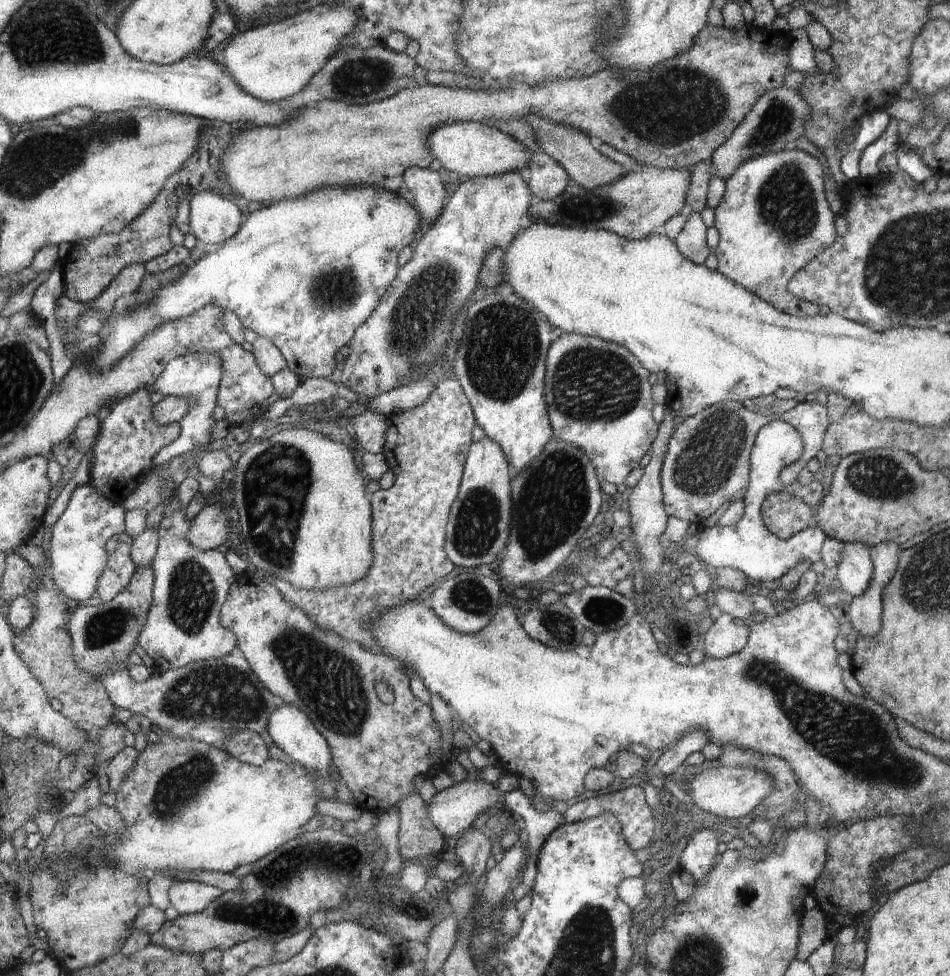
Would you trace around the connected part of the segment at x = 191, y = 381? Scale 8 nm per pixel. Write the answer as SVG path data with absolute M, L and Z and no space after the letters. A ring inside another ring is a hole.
M204 352L202 355L189 353L182 358L174 358L166 366L162 375L154 382L151 392L158 392L162 396L177 397L191 400L191 409L181 419L181 435L179 441L162 448L153 459L153 465L160 467L171 459L181 456L199 447L208 447L210 433L216 420L212 417L214 408L217 407L217 393L224 373L223 359L217 353Z

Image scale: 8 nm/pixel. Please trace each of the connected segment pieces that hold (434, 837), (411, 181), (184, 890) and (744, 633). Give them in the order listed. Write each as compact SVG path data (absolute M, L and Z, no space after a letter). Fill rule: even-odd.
M419 792L402 798L396 808L400 818L398 850L402 859L415 862L416 858L420 858L419 862L429 862L423 859L428 854L434 854L438 858L450 841L442 837L428 819L425 803Z
M411 167L404 172L400 194L418 212L426 229L435 224L448 202L444 200L446 190L438 172L430 171L426 167Z
M177 880L169 891L169 900L182 915L192 915L204 911L208 904L215 902L225 893L218 888L197 881Z
M722 613L714 621L704 635L707 658L724 659L741 652L747 646L750 630L744 619Z

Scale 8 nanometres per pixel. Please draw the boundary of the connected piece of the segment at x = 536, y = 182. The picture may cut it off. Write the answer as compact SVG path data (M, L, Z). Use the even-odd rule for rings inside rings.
M542 151L532 153L527 166L528 189L539 201L555 200L572 184L564 168Z

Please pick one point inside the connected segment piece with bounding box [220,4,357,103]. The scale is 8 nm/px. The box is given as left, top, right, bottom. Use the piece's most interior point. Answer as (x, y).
(272, 62)

